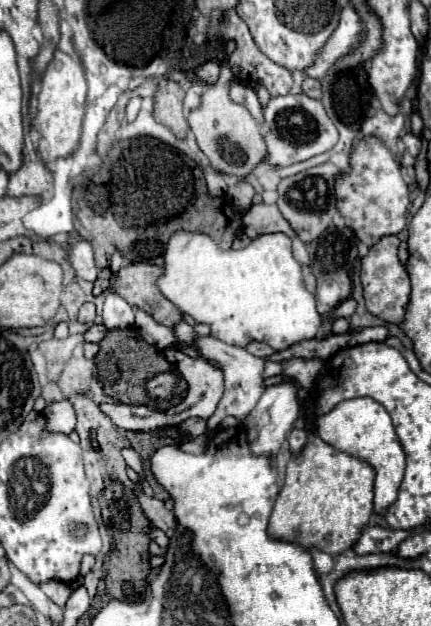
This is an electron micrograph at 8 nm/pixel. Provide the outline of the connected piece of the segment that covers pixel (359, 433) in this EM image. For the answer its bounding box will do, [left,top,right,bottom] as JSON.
[316,397,404,515]

